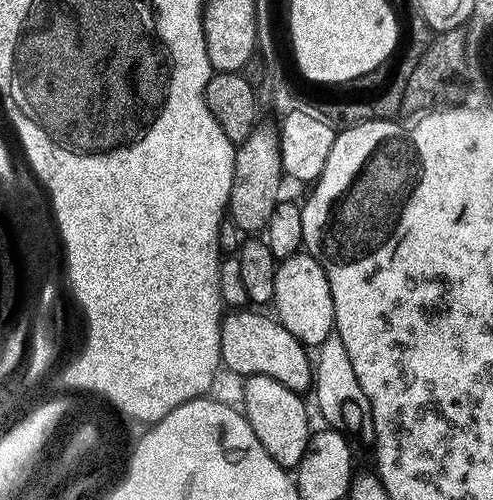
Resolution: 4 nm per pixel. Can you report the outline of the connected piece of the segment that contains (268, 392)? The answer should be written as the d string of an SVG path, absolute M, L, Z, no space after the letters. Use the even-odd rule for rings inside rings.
M251 376L246 384L246 421L256 430L256 437L263 444L267 456L273 458L275 465L287 470L296 470L304 462L306 451L310 449L312 431L310 432L310 412L301 395L288 386L280 386L272 378Z

